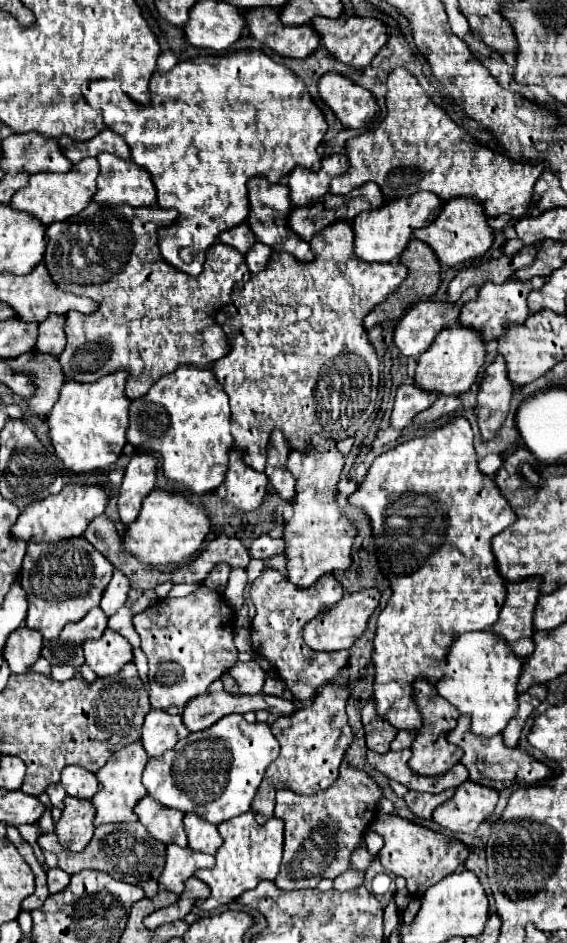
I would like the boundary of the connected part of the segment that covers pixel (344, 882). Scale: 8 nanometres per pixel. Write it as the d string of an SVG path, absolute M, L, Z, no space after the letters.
M346 871L344 875L340 875L340 877L336 877L334 879L334 889L352 889L352 887L358 887L358 885L362 885L364 883L364 873L360 873L360 871Z

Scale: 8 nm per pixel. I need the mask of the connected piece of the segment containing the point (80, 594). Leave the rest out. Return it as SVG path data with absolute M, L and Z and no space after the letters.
M66 539L58 543L28 543L24 565L22 565L22 575L20 575L20 585L26 591L28 599L28 615L26 615L26 627L42 633L44 639L56 639L62 631L62 627L70 621L80 621L92 607L100 605L102 591L106 589L108 581L112 579L114 567L112 563L98 553L86 539Z

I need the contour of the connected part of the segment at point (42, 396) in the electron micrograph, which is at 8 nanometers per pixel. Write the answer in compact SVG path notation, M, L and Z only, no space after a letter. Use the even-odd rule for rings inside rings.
M30 351L16 359L4 359L4 363L10 365L14 373L22 373L30 379L30 383L34 385L34 397L30 397L28 409L38 417L46 417L56 403L60 387L64 383L58 359L50 355L50 361L46 363L44 355Z

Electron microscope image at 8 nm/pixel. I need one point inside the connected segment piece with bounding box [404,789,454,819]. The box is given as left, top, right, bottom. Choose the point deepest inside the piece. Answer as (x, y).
(421, 804)

